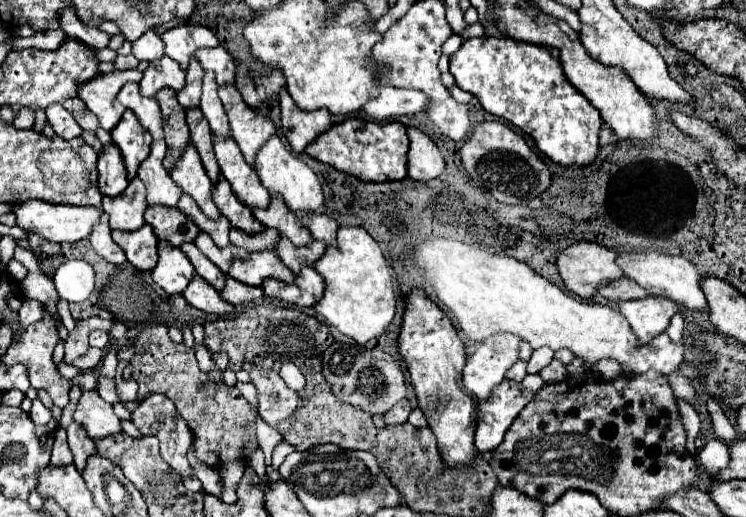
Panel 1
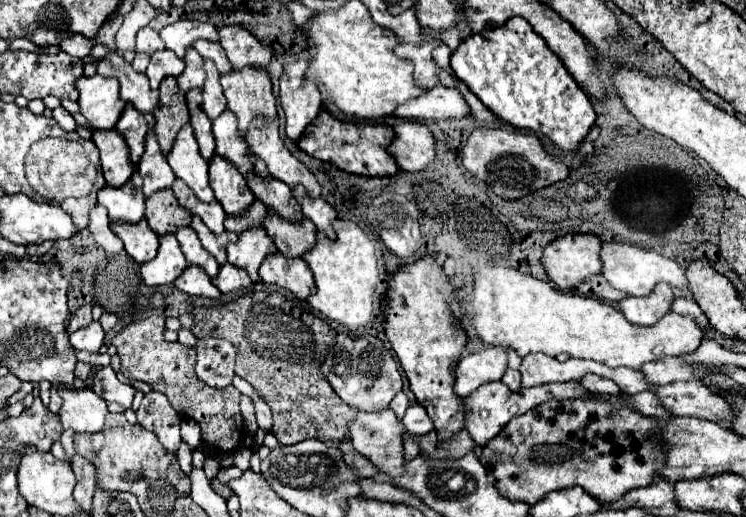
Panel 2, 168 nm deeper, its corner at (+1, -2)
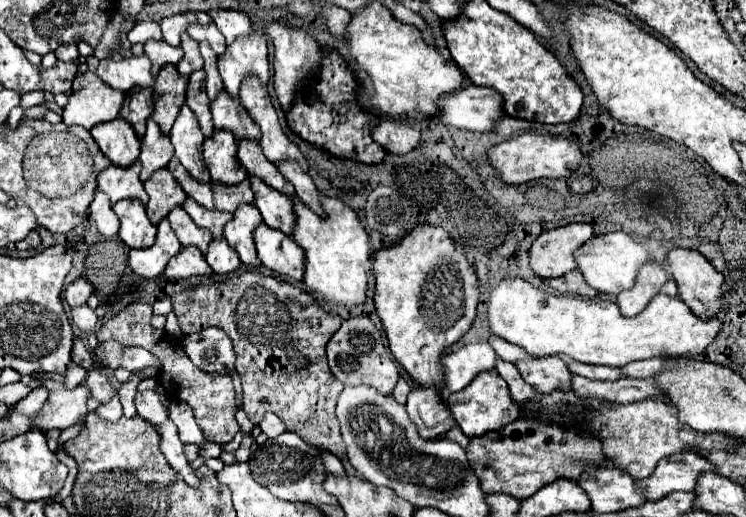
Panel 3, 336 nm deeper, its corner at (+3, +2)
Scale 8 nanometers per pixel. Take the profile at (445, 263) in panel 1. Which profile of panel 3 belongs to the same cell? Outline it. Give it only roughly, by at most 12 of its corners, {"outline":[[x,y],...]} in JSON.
{"outline":[[490,292],[492,334],[528,354],[618,368],[700,354],[722,328],[660,294],[626,318],[610,300]]}

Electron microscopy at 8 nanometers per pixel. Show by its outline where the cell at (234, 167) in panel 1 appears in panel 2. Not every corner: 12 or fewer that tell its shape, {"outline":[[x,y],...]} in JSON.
{"outline":[[230,110],[212,122],[216,154],[242,176],[268,178],[264,162],[252,156]]}

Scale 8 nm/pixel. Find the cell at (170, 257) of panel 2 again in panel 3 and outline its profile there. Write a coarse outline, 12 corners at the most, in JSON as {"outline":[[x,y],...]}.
{"outline":[[164,218],[150,248],[130,250],[130,268],[154,278],[180,252],[180,242]]}

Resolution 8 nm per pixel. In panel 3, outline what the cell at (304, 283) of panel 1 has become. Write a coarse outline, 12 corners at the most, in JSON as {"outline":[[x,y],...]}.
{"outline":[[260,224],[254,230],[262,264],[302,280],[304,252],[290,236]]}

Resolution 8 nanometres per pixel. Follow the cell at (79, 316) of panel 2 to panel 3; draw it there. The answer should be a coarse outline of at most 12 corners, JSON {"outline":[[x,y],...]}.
{"outline":[[76,278],[66,288],[70,306],[86,304],[92,284]]}

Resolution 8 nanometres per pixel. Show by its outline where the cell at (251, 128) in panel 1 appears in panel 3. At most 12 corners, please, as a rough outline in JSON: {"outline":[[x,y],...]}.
{"outline":[[264,28],[236,40],[218,56],[224,88],[236,96],[248,74],[266,84]]}

